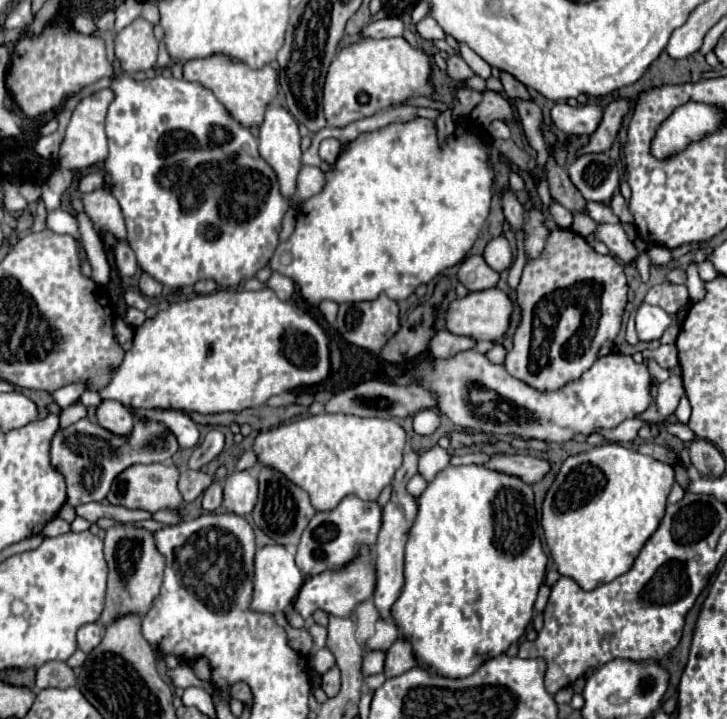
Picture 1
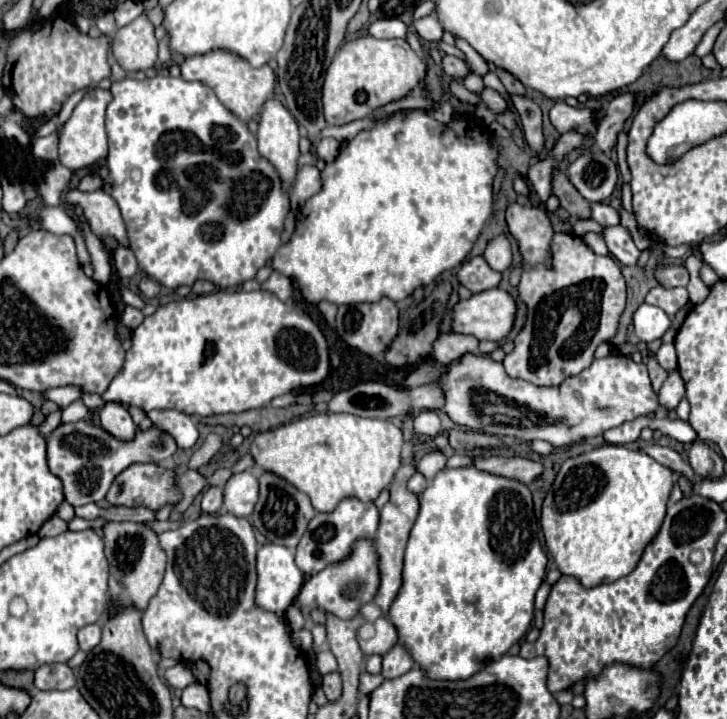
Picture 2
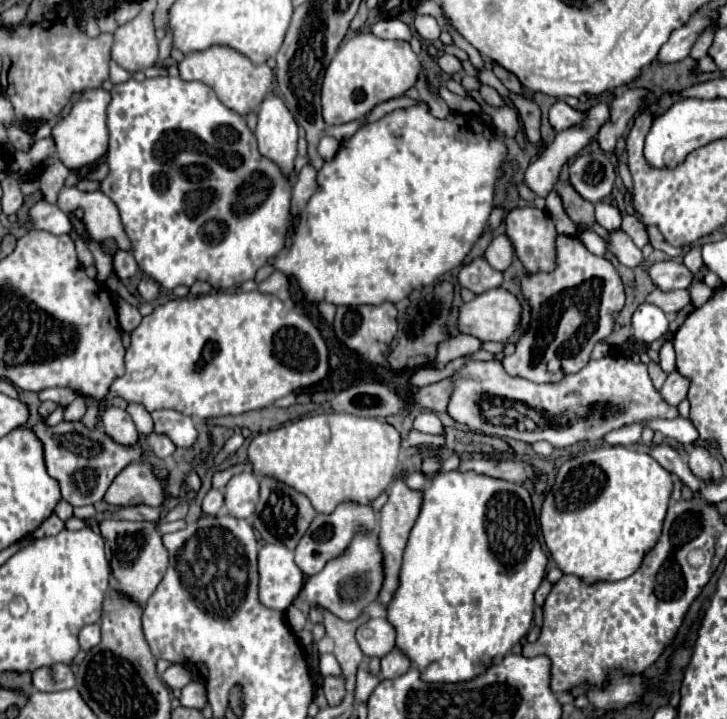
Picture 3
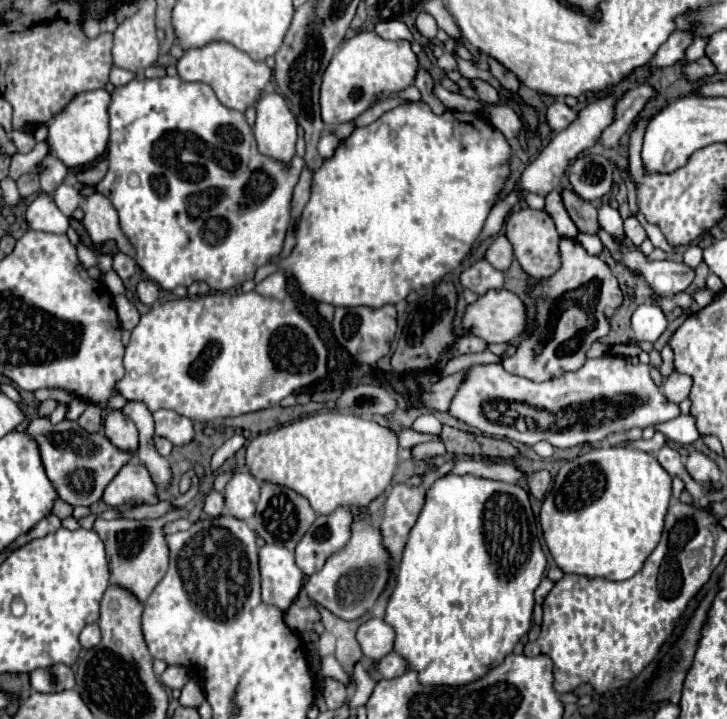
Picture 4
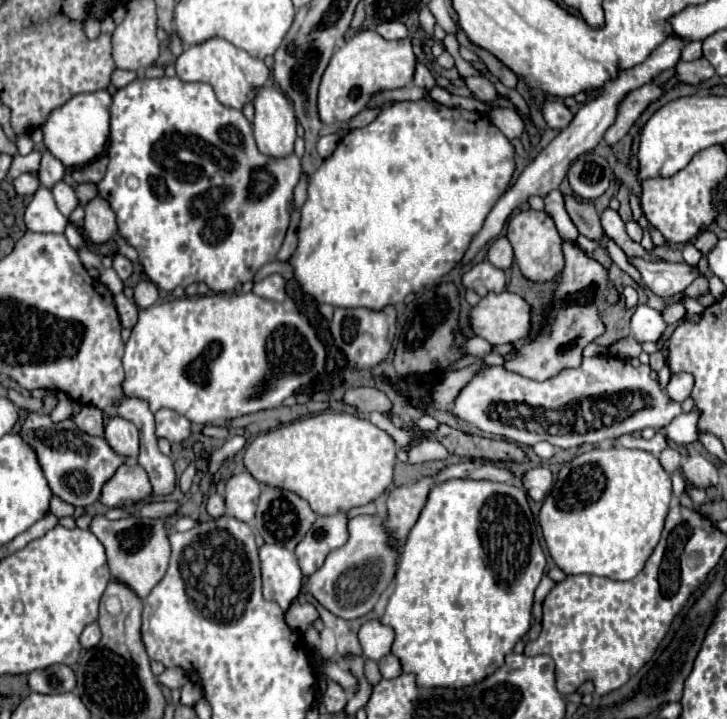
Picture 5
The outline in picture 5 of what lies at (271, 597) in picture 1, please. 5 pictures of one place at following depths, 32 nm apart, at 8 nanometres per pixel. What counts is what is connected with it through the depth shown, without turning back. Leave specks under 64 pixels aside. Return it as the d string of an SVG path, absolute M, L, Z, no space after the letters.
M264 544L260 548L260 564L264 600L276 602L286 610L302 588L302 572L294 552L280 548L278 544Z

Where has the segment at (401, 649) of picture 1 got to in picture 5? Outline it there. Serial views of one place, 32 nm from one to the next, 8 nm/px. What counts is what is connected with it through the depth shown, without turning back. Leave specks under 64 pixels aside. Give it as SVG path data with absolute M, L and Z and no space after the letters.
M392 654L384 656L384 658L378 662L378 666L380 666L380 674L382 674L382 678L396 678L396 676L402 674L400 660L396 660L396 656L392 656Z

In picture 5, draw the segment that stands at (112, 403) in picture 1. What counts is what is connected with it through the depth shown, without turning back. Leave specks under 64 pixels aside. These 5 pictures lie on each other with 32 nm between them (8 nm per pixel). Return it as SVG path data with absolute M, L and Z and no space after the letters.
M110 416L104 428L104 436L108 440L108 444L122 456L128 458L136 458L138 456L138 428L120 418L120 416Z

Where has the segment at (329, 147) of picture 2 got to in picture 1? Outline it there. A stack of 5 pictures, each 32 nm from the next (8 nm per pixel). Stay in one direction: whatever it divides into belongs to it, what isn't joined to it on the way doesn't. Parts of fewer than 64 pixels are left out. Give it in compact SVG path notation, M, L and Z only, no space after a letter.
M326 138L322 140L320 144L320 158L326 162L326 164L334 164L342 152L342 144L336 140L336 138Z

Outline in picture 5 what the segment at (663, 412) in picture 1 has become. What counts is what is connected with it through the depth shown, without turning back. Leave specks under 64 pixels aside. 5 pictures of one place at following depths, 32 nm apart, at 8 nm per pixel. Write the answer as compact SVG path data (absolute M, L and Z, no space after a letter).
M682 372L682 374L672 374L672 378L670 378L670 382L668 382L668 386L664 390L666 390L666 394L668 394L670 400L684 402L690 396L692 386L694 386L692 374Z

